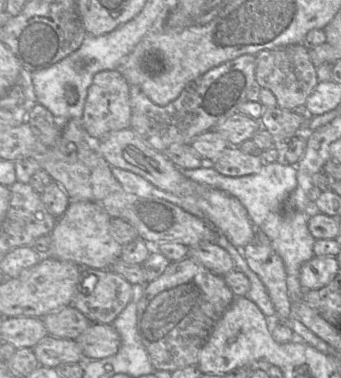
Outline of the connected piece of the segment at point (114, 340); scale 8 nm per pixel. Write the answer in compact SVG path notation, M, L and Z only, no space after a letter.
M91 324L75 341L82 349L85 360L99 360L116 354L121 345L121 338L112 324Z

